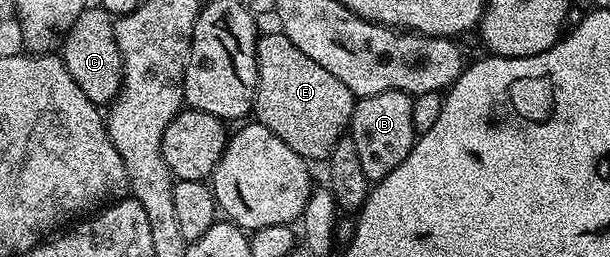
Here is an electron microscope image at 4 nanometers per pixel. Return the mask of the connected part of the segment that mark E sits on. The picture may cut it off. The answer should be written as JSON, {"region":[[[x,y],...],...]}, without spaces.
{"region":[[[281,30],[263,31],[259,35],[258,89],[254,99],[253,119],[268,130],[272,130],[276,138],[292,146],[292,150],[296,150],[296,154],[300,154],[303,160],[325,161],[329,157],[330,151],[334,149],[340,137],[347,135],[355,103],[356,97],[344,82],[340,82],[339,78],[328,73],[319,63],[312,61],[308,54],[298,50]]]}

